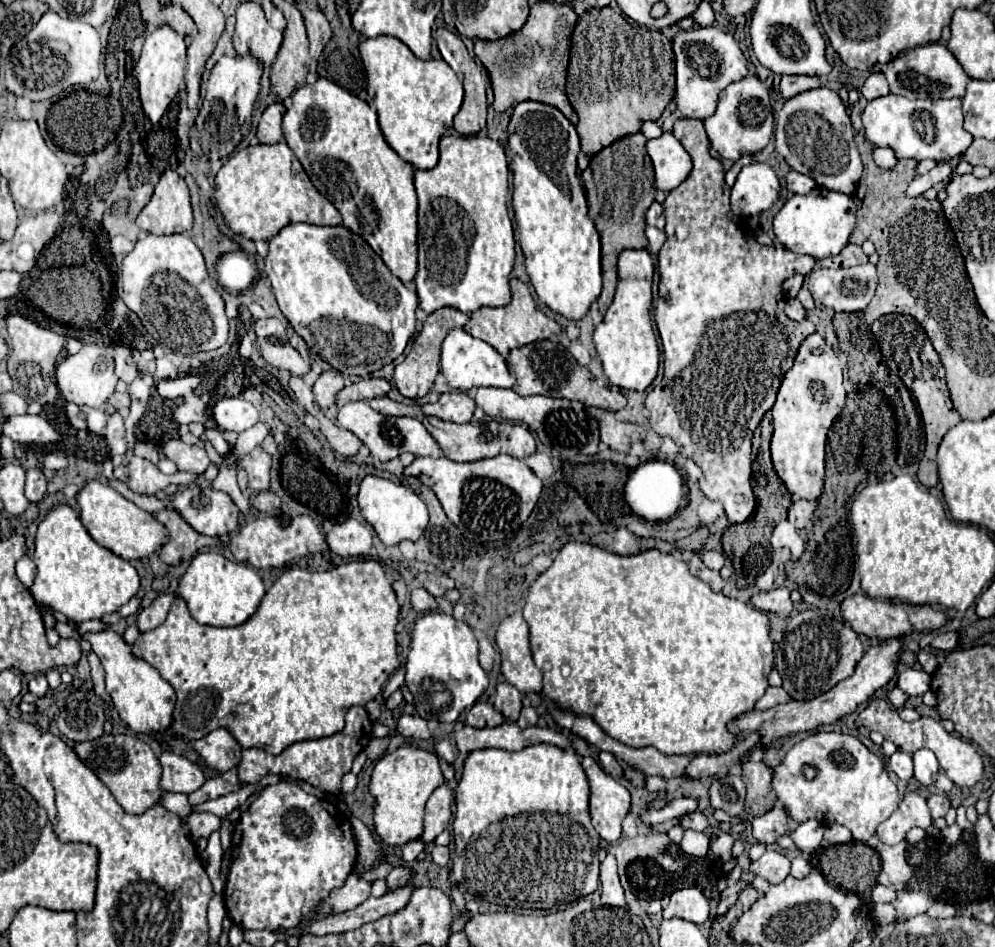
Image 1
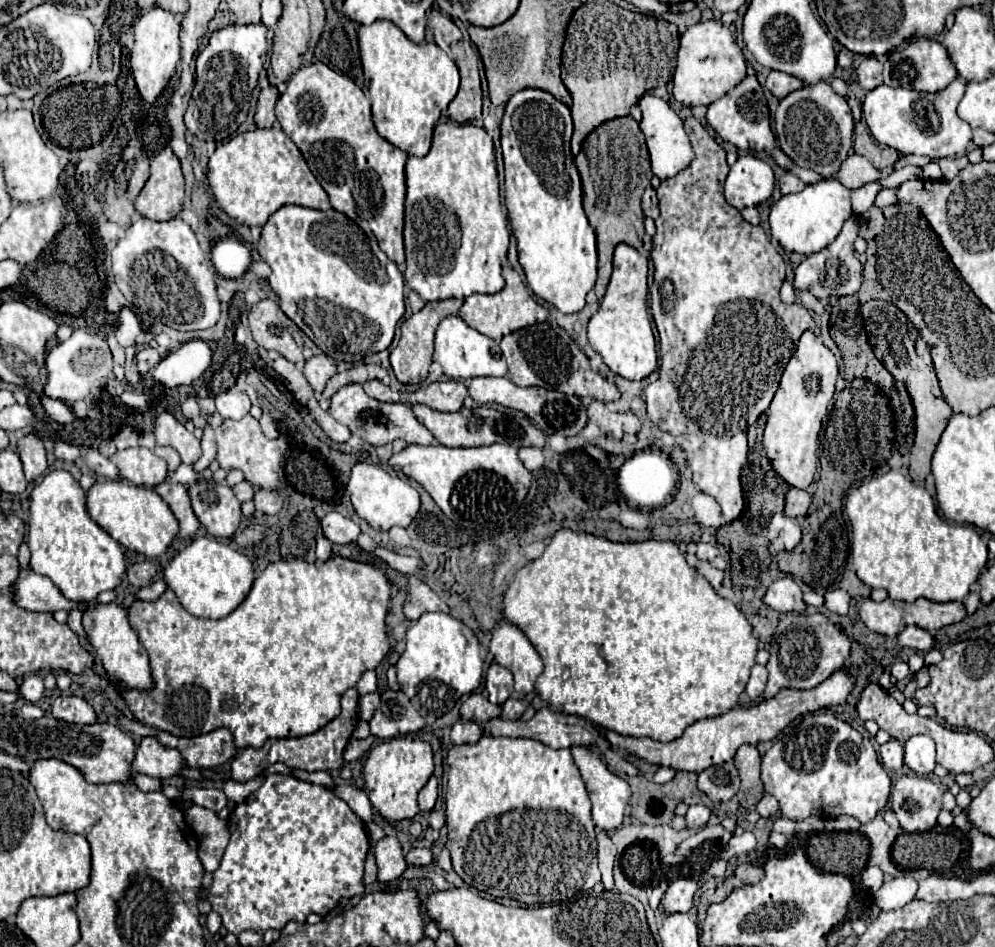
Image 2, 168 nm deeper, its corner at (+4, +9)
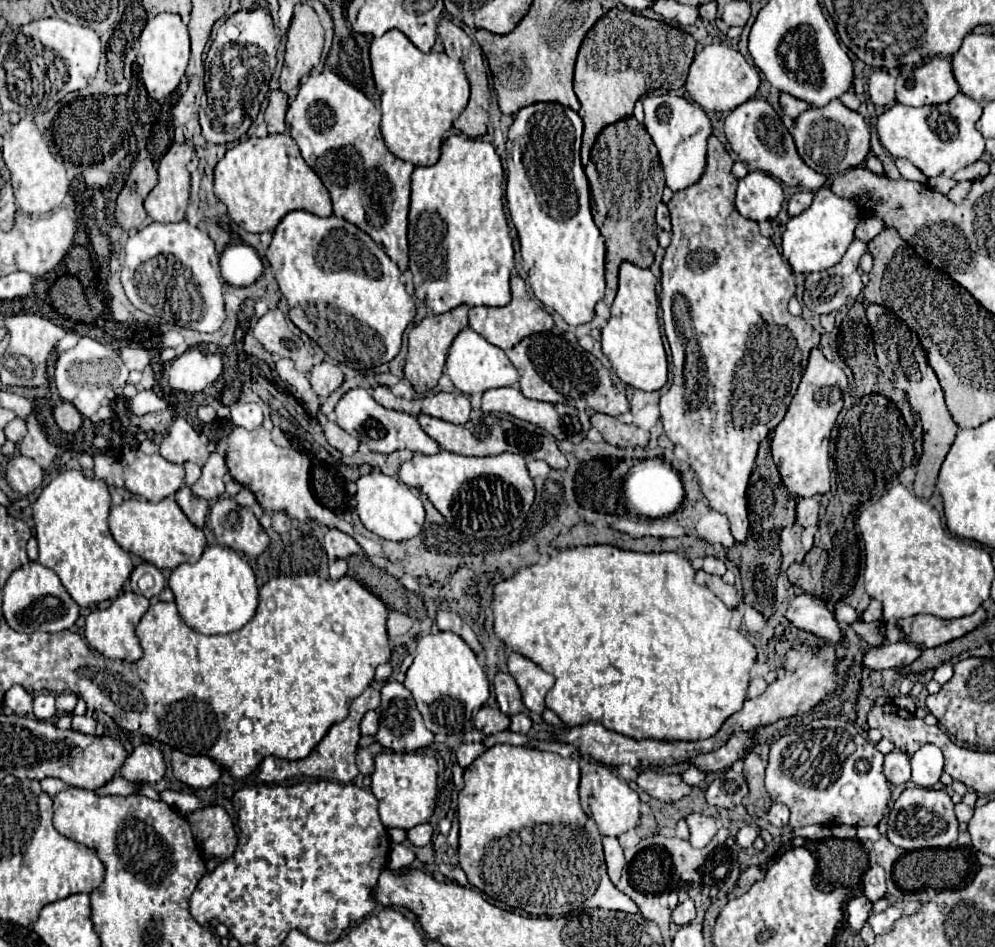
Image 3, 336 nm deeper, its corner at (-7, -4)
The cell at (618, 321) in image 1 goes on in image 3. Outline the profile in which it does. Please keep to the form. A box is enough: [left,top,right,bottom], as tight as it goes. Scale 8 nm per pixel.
[601,261,668,391]

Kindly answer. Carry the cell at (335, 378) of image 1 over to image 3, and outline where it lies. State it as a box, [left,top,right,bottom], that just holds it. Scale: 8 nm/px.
[311,361,343,399]

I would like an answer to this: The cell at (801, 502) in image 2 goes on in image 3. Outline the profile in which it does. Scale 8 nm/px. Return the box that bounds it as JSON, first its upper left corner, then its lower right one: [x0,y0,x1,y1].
[796,497,819,528]

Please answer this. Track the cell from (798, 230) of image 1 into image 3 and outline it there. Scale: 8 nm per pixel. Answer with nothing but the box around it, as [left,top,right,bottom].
[783,187,861,273]

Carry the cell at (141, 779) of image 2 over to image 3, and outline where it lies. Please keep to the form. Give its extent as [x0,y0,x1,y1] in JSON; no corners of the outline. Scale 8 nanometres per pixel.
[95,775,139,795]

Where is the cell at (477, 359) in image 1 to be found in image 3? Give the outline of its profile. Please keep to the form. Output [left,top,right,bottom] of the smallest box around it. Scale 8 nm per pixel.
[445,329,519,398]

